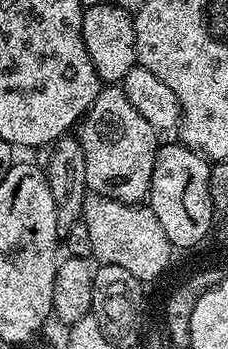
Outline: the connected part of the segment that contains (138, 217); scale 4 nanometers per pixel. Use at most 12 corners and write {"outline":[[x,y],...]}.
{"outline":[[85,198],[92,260],[155,280],[175,254],[155,211]]}

